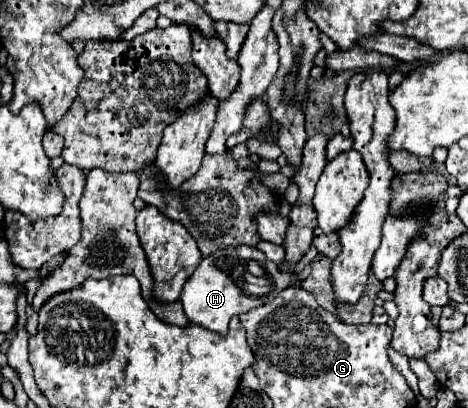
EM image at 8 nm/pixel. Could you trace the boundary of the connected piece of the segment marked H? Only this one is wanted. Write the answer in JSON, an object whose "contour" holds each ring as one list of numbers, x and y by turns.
{"contour":[[230,247,230,249,224,249,224,251,216,251,216,255,210,255,206,259,202,259,202,263,196,267,196,271,192,273,192,277,184,283,182,287,182,293,180,293,180,303,184,307,184,313,186,317,194,323,194,325,200,325,200,327,206,327,214,333,220,333,224,335,228,331,228,323,234,315,240,315,240,313,246,313,258,305,264,305,266,299,264,297,252,297,252,295,246,295,232,279,232,271,234,271,234,261,258,261,266,275,272,277,272,291,278,293,290,285,296,285,300,281,304,281,310,273,310,267,306,267,304,271,300,273,292,273,292,277,288,273,276,273,280,271,280,267,276,267,276,263,268,261,266,255,254,247]]}

